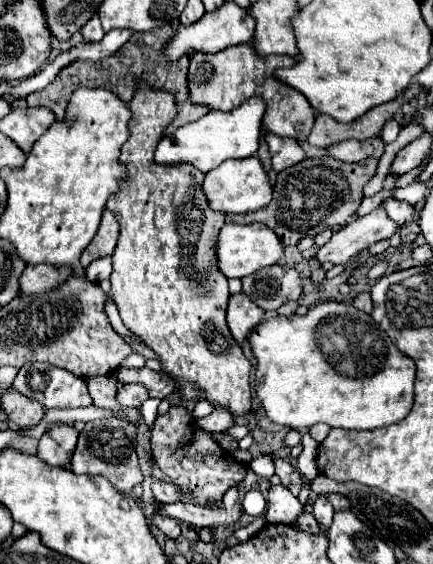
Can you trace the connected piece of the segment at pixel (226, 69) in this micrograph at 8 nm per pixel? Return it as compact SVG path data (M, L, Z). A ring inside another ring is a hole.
M236 44L216 54L196 52L188 70L190 98L194 104L204 104L204 106L210 106L212 110L232 110L240 102L248 100L250 96L260 96L266 102L264 126L272 134L306 140L316 120L312 106L298 90L288 88L288 84L282 84L274 76L274 70L270 70L278 66L290 66L294 62L296 60L290 56L258 56L252 44Z

